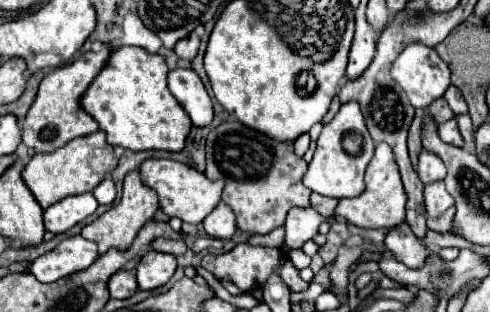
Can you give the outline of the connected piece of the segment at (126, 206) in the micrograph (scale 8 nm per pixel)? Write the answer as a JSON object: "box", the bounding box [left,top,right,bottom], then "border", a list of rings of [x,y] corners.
{"box":[82,171,158,255],"border":[[[130,171],[124,177],[124,191],[122,191],[122,201],[118,205],[112,205],[104,215],[100,215],[96,221],[88,223],[82,229],[82,237],[96,241],[98,243],[98,253],[104,255],[110,247],[116,249],[128,249],[128,245],[132,245],[136,233],[140,231],[140,227],[154,217],[154,213],[158,211],[158,193],[154,193],[154,189],[150,189],[148,185],[142,185],[140,173],[138,171]]]}

